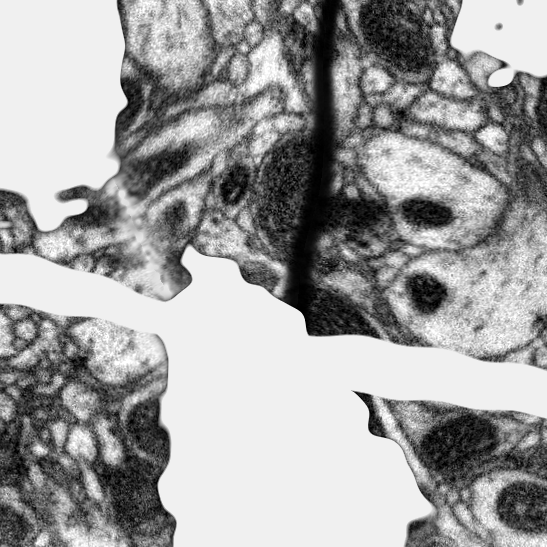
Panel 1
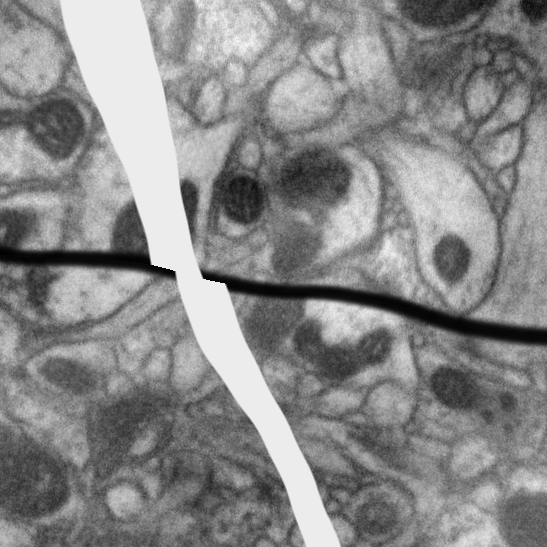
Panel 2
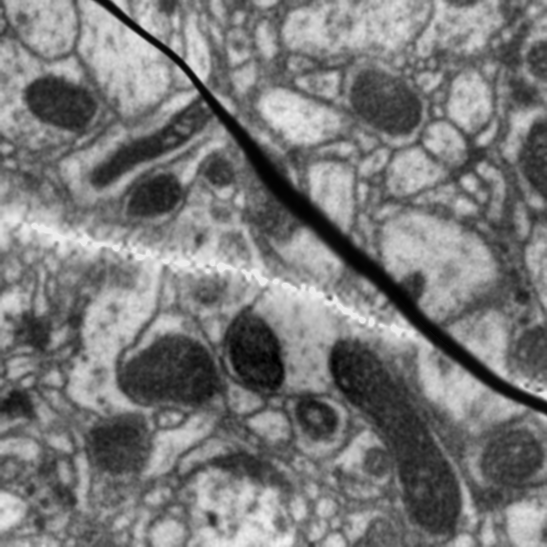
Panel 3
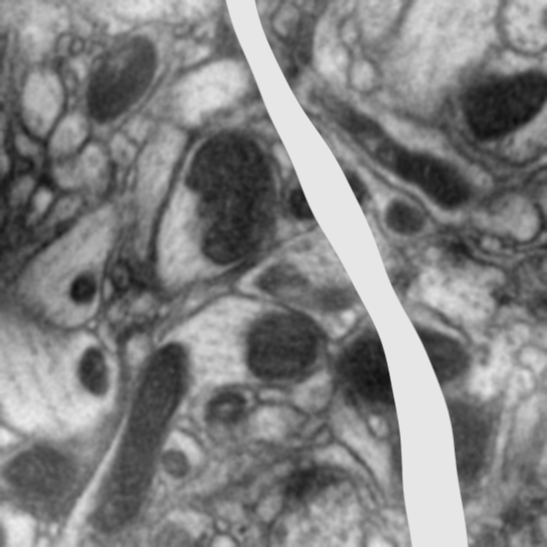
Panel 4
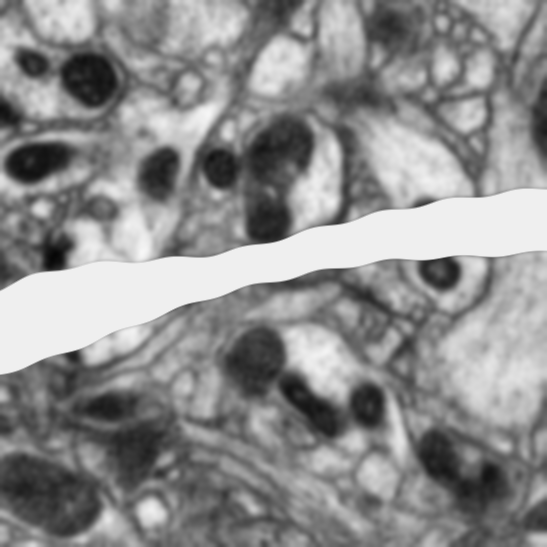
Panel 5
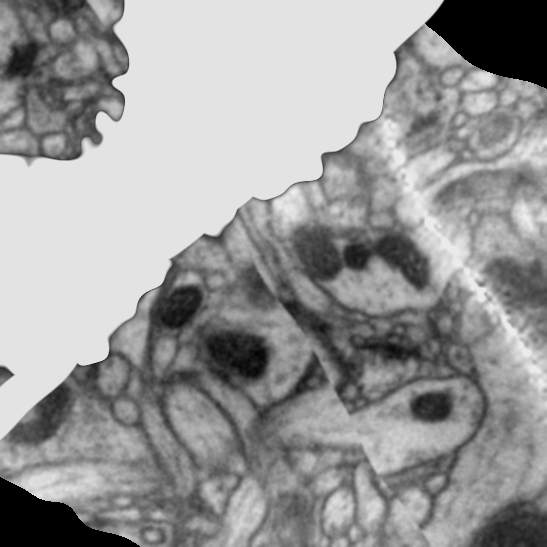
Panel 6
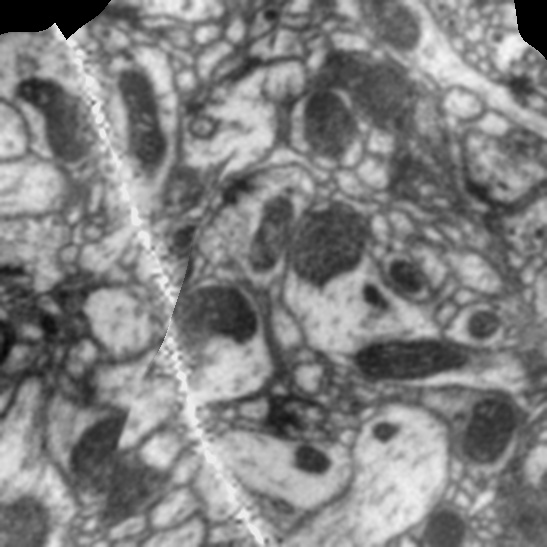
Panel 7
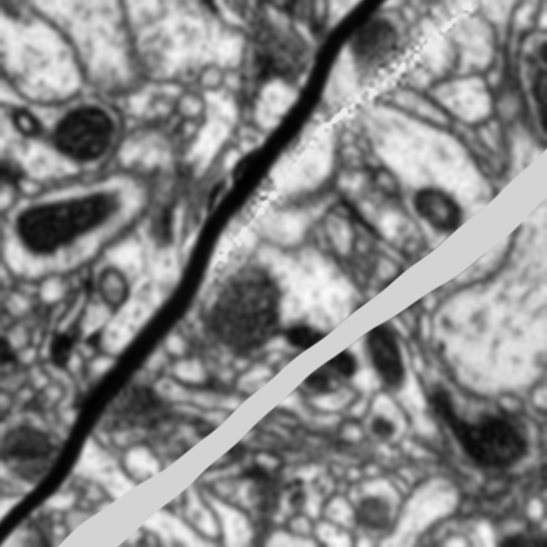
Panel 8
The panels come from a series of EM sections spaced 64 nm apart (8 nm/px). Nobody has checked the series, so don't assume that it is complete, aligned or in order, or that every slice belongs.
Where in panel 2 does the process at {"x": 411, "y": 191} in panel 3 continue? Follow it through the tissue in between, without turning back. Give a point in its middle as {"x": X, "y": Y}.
{"x": 502, "y": 150}

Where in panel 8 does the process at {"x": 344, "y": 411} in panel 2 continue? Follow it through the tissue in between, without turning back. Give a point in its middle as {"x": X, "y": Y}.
{"x": 331, "y": 403}

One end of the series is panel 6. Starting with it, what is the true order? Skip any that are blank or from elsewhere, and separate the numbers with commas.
6, 2, 5, 8, 7, 1, 4, 3

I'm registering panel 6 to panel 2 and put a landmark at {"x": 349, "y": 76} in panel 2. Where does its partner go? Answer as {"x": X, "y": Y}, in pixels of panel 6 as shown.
{"x": 244, "y": 482}

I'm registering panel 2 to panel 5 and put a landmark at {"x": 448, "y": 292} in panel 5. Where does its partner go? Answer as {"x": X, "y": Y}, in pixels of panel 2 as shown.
{"x": 457, "y": 286}

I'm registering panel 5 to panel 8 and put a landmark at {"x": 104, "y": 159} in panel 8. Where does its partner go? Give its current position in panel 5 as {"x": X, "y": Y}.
{"x": 103, "y": 111}

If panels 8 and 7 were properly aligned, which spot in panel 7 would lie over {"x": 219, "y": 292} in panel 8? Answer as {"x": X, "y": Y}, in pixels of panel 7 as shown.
{"x": 304, "y": 229}

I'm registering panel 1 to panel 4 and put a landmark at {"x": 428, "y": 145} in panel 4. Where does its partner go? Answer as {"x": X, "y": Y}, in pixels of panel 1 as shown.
{"x": 159, "y": 141}

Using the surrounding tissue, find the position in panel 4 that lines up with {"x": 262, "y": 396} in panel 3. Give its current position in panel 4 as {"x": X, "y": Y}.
{"x": 282, "y": 389}

